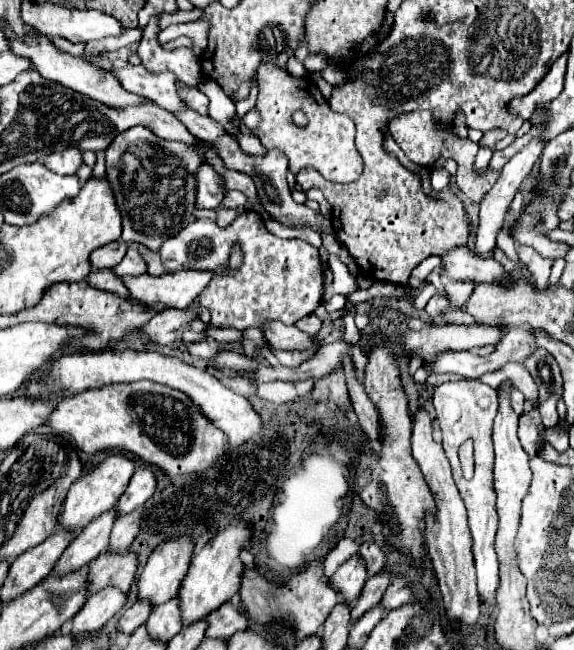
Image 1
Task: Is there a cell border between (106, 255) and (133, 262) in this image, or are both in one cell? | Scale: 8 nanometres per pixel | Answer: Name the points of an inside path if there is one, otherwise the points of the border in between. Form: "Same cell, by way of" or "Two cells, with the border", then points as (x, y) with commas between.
Two cells, with the border (114, 271), (115, 266), (118, 266), (123, 261), (124, 255), (130, 248), (130, 244)

